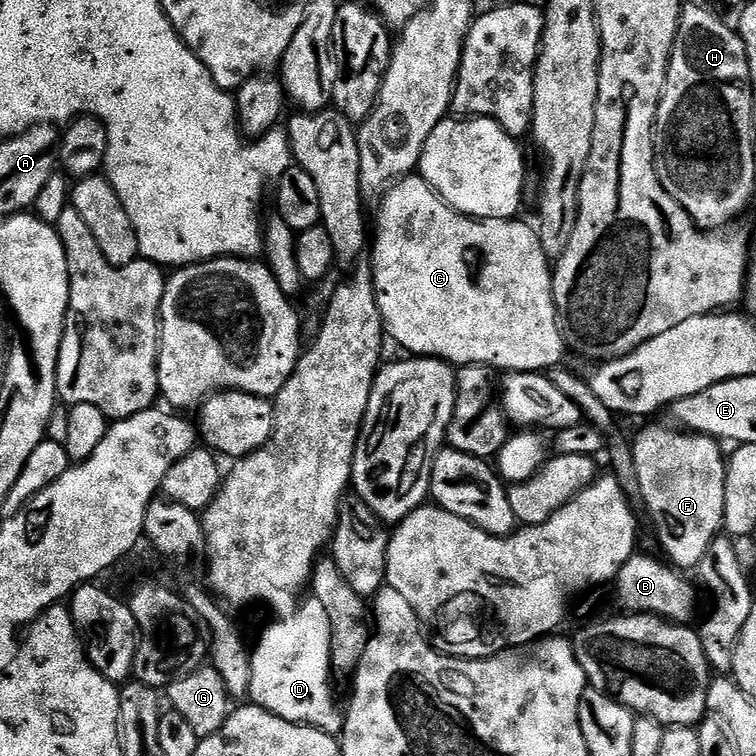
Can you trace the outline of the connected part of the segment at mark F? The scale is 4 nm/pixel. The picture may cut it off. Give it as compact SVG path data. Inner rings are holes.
M652 424L642 429L631 445L636 480L640 483L639 495L644 496L656 523L660 544L664 547L663 555L677 569L688 570L684 568L699 565L709 555L708 547L724 523L726 456L720 453L721 445L713 437L671 427Z

